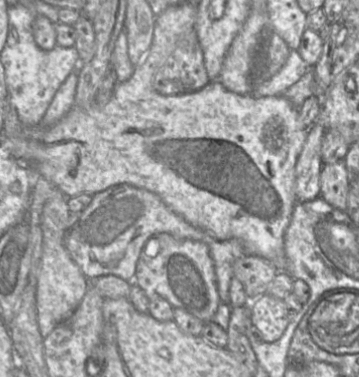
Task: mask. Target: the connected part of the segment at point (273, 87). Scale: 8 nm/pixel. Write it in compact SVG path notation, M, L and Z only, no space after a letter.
M290 50L283 67L269 80L258 84L250 95L269 97L283 95L284 91L295 84L310 68L301 58L298 51Z

